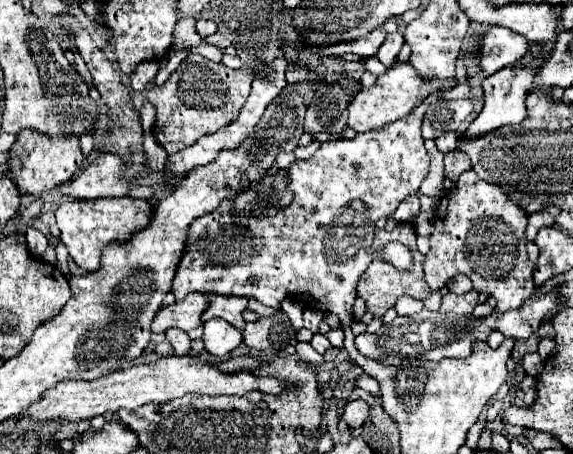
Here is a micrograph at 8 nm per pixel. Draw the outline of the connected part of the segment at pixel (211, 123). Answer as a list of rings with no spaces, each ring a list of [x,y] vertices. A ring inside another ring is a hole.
[[[190,55],[186,67],[174,71],[164,85],[152,85],[148,91],[148,101],[156,107],[156,125],[152,131],[156,141],[172,155],[178,149],[194,145],[200,137],[230,125],[250,95],[252,79],[252,71],[230,69],[202,55]]]

